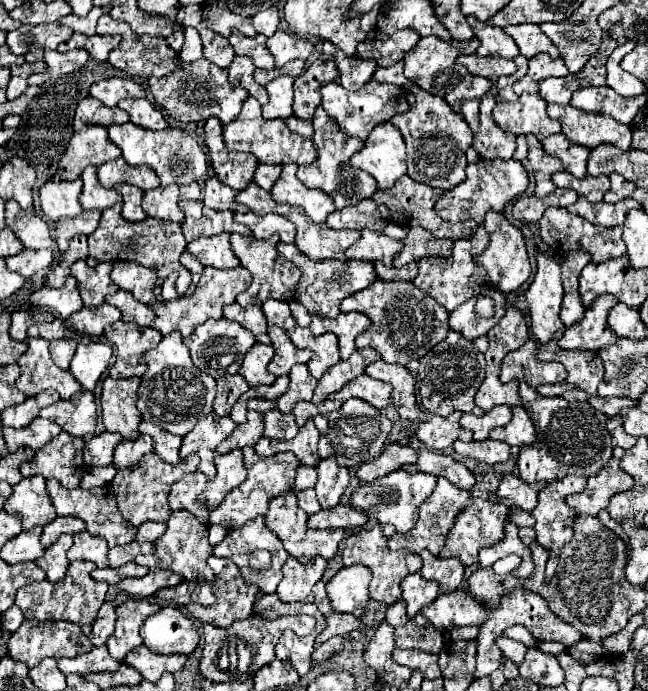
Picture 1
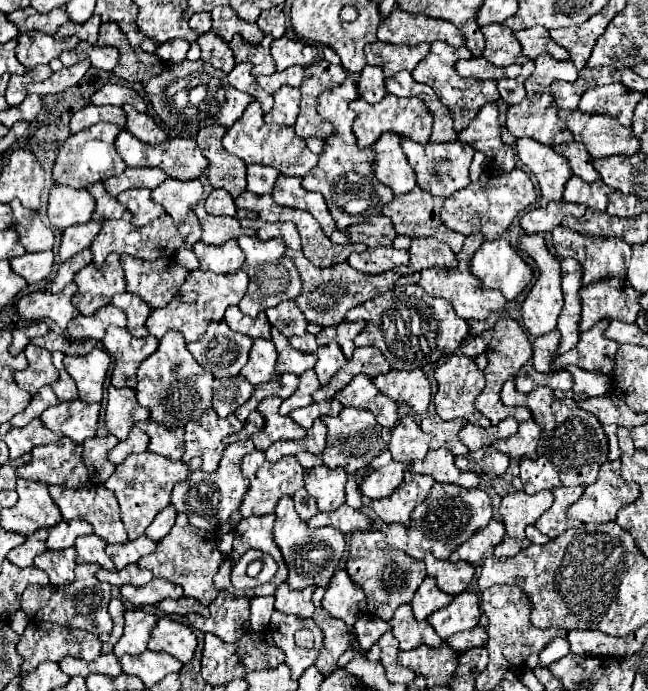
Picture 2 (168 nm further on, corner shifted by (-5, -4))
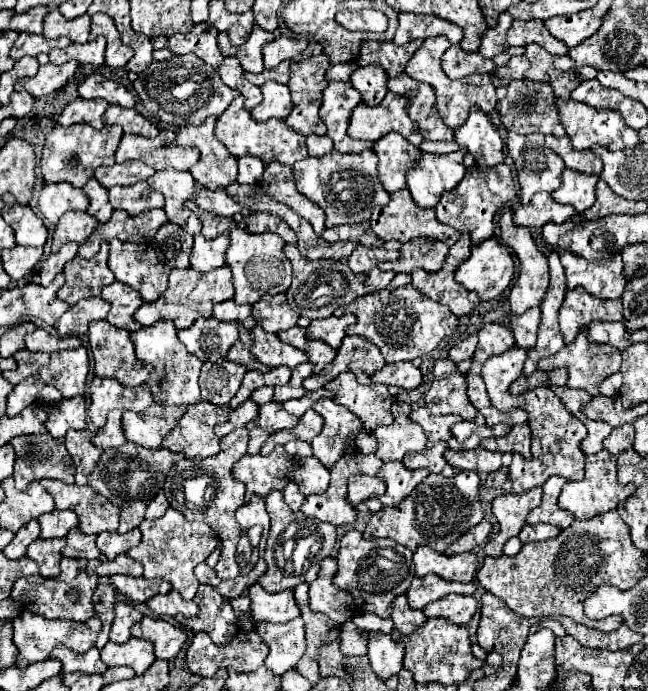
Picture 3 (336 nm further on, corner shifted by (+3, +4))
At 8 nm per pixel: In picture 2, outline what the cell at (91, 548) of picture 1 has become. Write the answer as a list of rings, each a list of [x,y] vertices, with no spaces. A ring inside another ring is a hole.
[[[84,535],[76,539],[76,563],[96,563],[102,569],[114,571],[114,563],[106,555],[106,541],[98,535]]]

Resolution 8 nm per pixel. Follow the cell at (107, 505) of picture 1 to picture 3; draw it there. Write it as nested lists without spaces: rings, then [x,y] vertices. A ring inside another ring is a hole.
[[[40,479],[40,485],[54,497],[56,509],[70,509],[78,515],[78,529],[82,533],[100,535],[104,531],[118,529],[118,507],[94,491],[90,485],[78,487],[76,483],[68,485],[54,479]]]

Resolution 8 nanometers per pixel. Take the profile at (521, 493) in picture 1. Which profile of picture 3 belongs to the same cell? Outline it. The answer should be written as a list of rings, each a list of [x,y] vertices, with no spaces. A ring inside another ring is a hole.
[[[542,487],[532,489],[528,493],[522,495],[498,495],[492,501],[492,513],[498,519],[498,533],[492,535],[492,539],[486,543],[484,551],[488,557],[502,557],[502,549],[504,543],[510,537],[516,537],[518,531],[522,531],[522,527],[526,525],[526,515],[538,507],[542,497]]]

